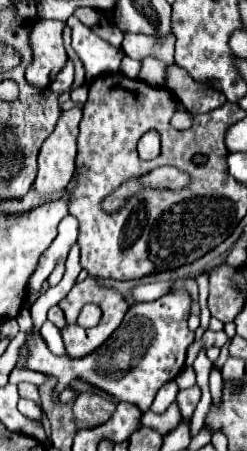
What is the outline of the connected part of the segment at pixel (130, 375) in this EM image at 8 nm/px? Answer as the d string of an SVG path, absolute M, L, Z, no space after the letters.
M176 289L152 303L130 305L122 325L96 351L74 359L70 355L54 355L42 335L34 331L30 311L22 309L16 317L20 331L26 333L20 355L26 357L26 369L58 377L60 389L70 387L72 381L84 381L94 389L108 393L118 403L132 403L140 411L148 411L158 389L172 381L184 367L186 347L194 341L194 331L188 329L188 315L190 297L186 289Z

